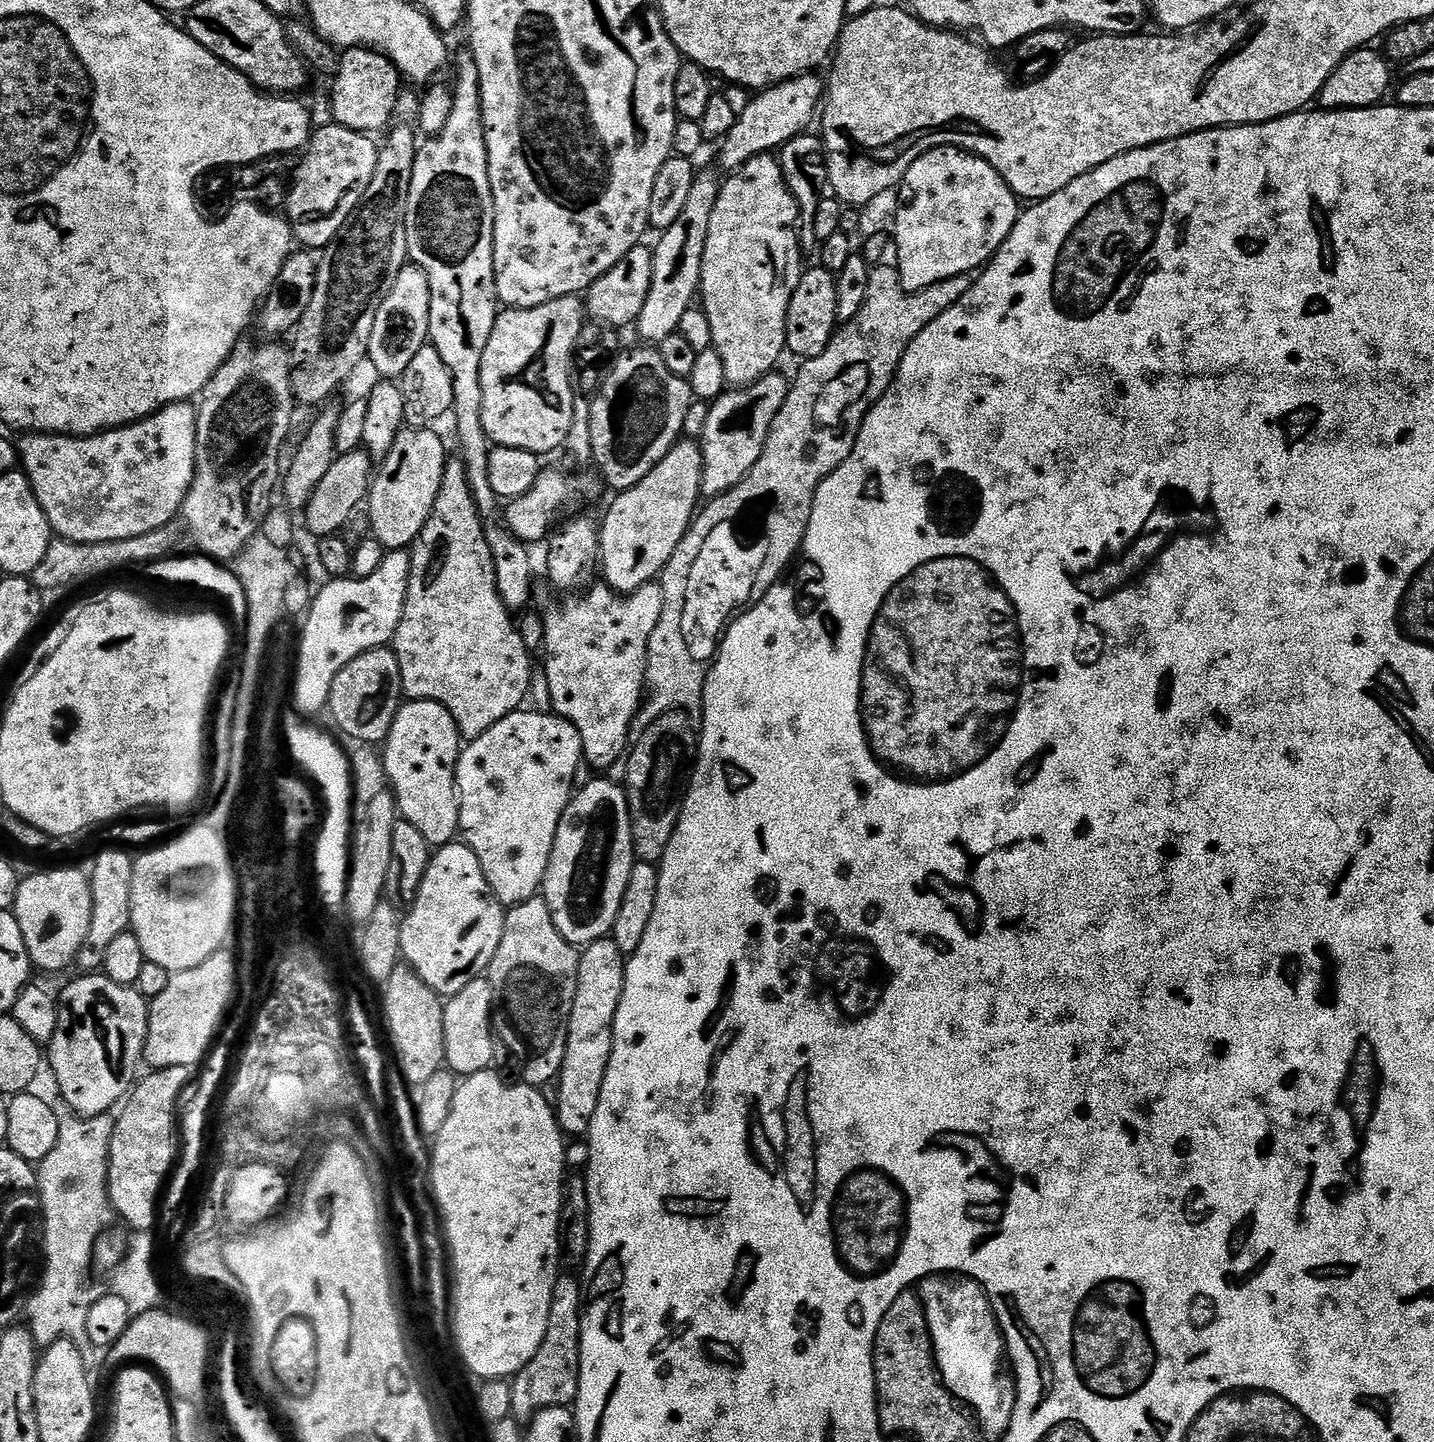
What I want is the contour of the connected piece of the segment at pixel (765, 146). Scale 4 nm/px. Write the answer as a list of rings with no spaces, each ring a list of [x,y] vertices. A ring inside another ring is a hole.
[[[805,74],[792,80],[784,80],[780,84],[773,84],[771,88],[763,89],[759,94],[753,95],[744,105],[742,114],[734,122],[732,129],[722,137],[722,143],[719,145],[721,146],[719,167],[739,170],[751,156],[771,153],[786,141],[801,135],[811,120],[813,123],[825,91],[821,77],[819,80],[816,74]]]

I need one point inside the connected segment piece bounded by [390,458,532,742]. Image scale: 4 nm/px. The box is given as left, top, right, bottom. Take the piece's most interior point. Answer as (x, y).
(456, 644)

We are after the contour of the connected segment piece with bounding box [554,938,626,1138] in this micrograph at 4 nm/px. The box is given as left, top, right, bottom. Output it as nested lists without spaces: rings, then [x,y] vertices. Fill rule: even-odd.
[[[611,938],[596,940],[580,952],[578,990],[568,1019],[568,1041],[555,1085],[556,1100],[554,1096],[556,1119],[569,1137],[576,1136],[572,1138],[580,1138],[587,1133],[594,1110],[598,1110],[598,1098],[612,1053],[612,1027],[624,989],[625,963],[626,958]]]

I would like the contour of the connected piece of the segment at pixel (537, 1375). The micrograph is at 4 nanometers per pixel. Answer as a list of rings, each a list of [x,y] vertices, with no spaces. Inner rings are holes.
[[[557,1275],[550,1302],[550,1322],[546,1338],[531,1362],[516,1373],[512,1385],[512,1416],[528,1422],[544,1408],[568,1408],[575,1405],[580,1389],[580,1317],[586,1296],[579,1279]]]

